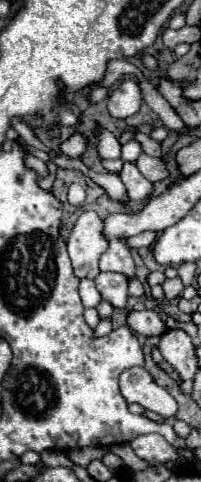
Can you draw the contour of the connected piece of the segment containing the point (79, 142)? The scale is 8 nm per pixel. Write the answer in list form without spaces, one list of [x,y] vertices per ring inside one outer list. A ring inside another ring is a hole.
[[[79,134],[71,136],[67,142],[63,142],[63,144],[61,144],[61,150],[63,150],[67,156],[71,156],[71,158],[81,156],[85,148],[87,148],[87,140],[85,140],[83,136],[79,136]]]

